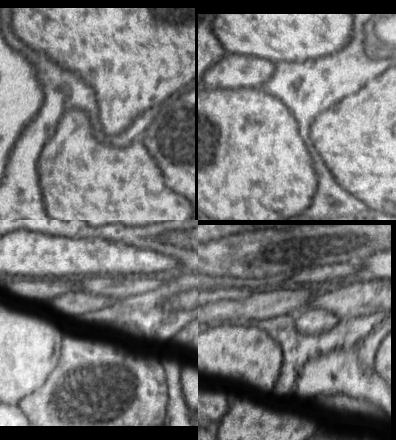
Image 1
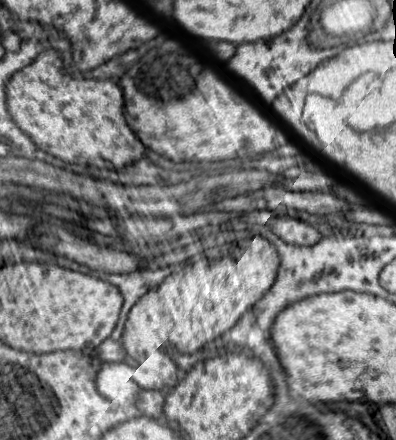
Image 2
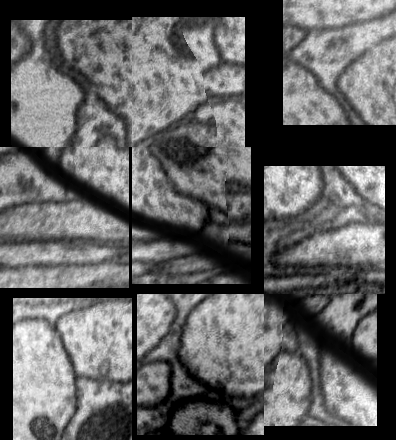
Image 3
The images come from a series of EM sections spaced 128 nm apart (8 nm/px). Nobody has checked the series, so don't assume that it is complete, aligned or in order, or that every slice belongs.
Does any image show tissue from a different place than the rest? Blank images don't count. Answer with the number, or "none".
none

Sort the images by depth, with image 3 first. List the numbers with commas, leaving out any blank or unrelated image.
3, 1, 2

